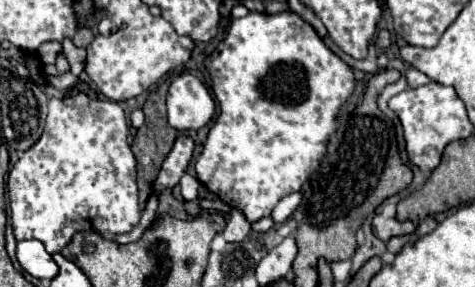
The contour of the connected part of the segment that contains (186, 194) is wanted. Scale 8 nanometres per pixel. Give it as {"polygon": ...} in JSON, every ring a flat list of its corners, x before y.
{"polygon":[[185,173,183,177,181,177,181,195,183,195,183,199,185,201,191,201,191,199,195,199,197,197,197,189,199,189,199,181,193,177,193,175,189,175,189,173]]}

